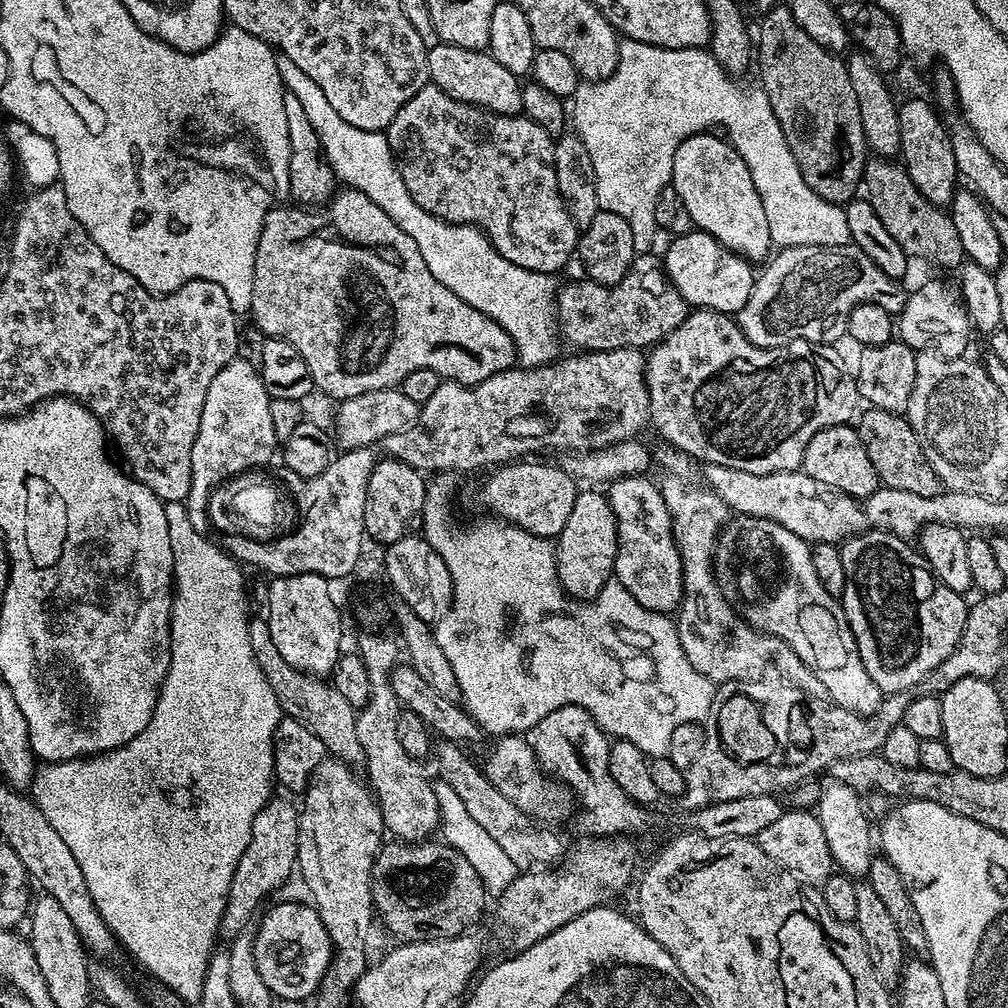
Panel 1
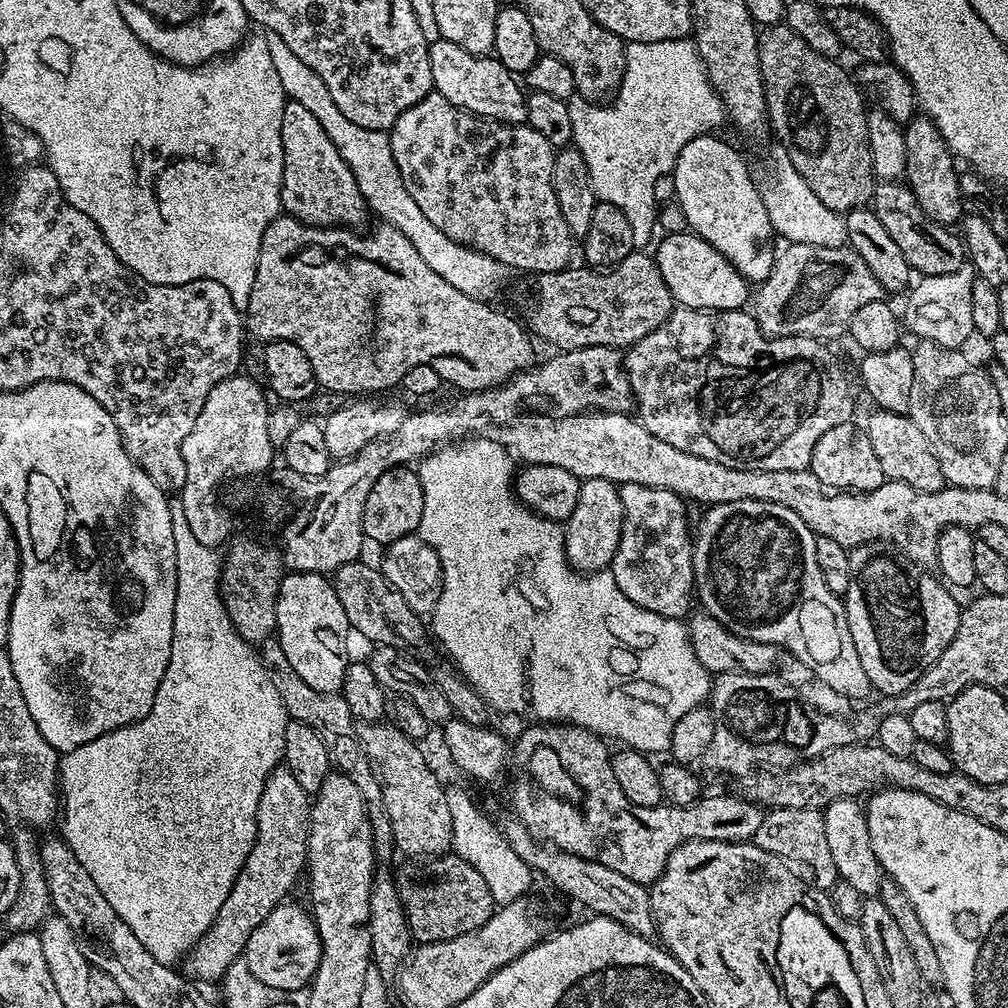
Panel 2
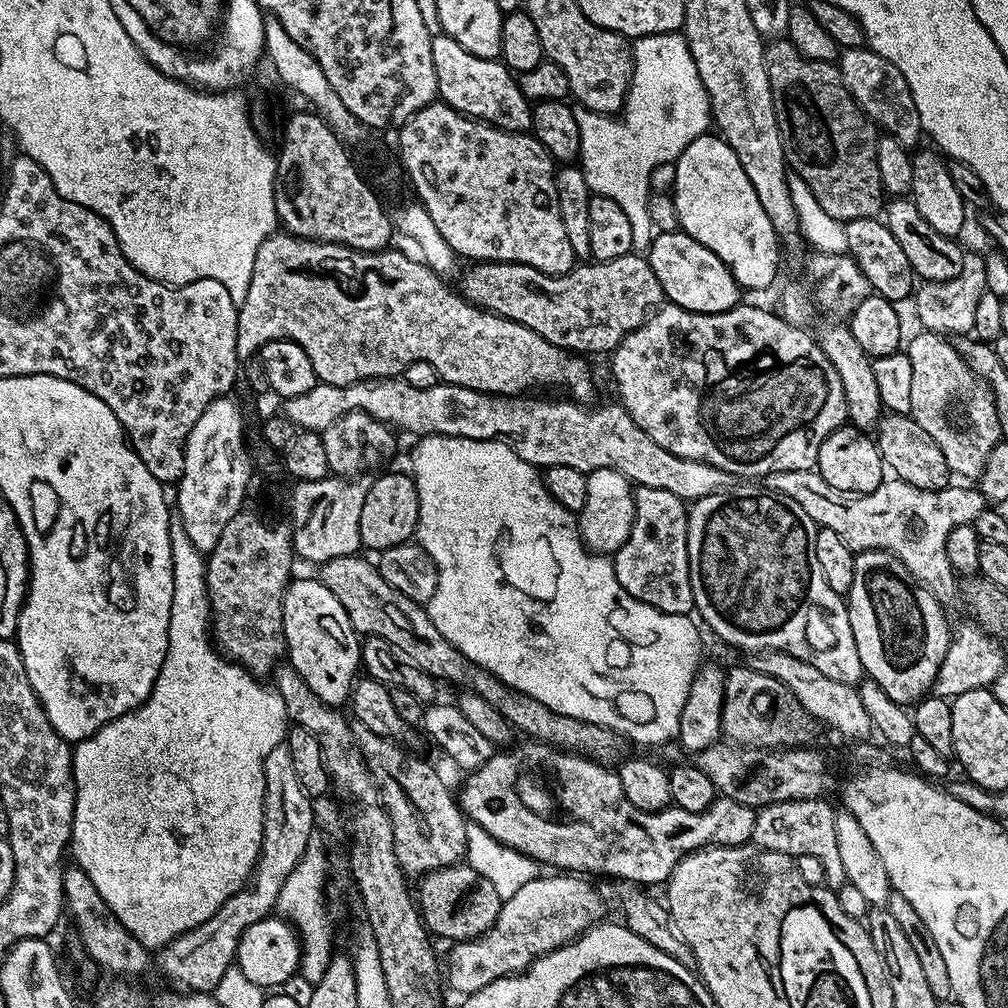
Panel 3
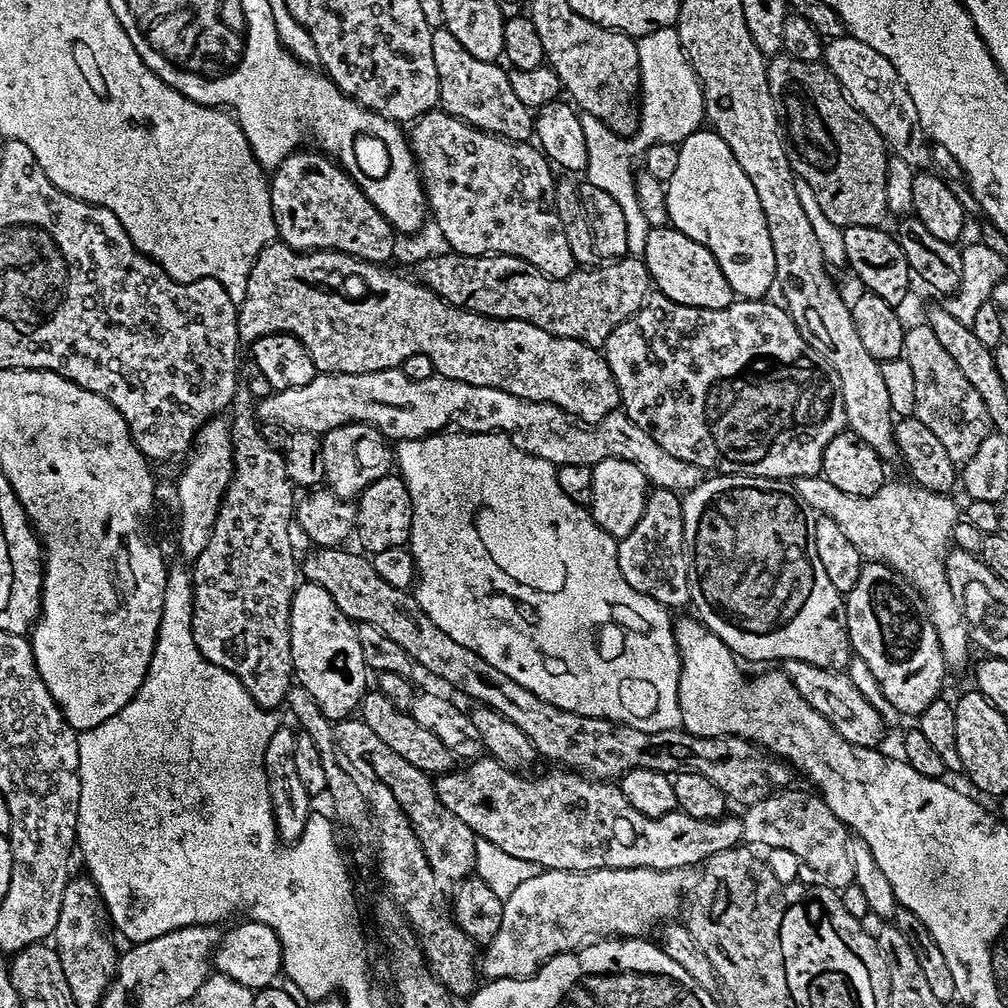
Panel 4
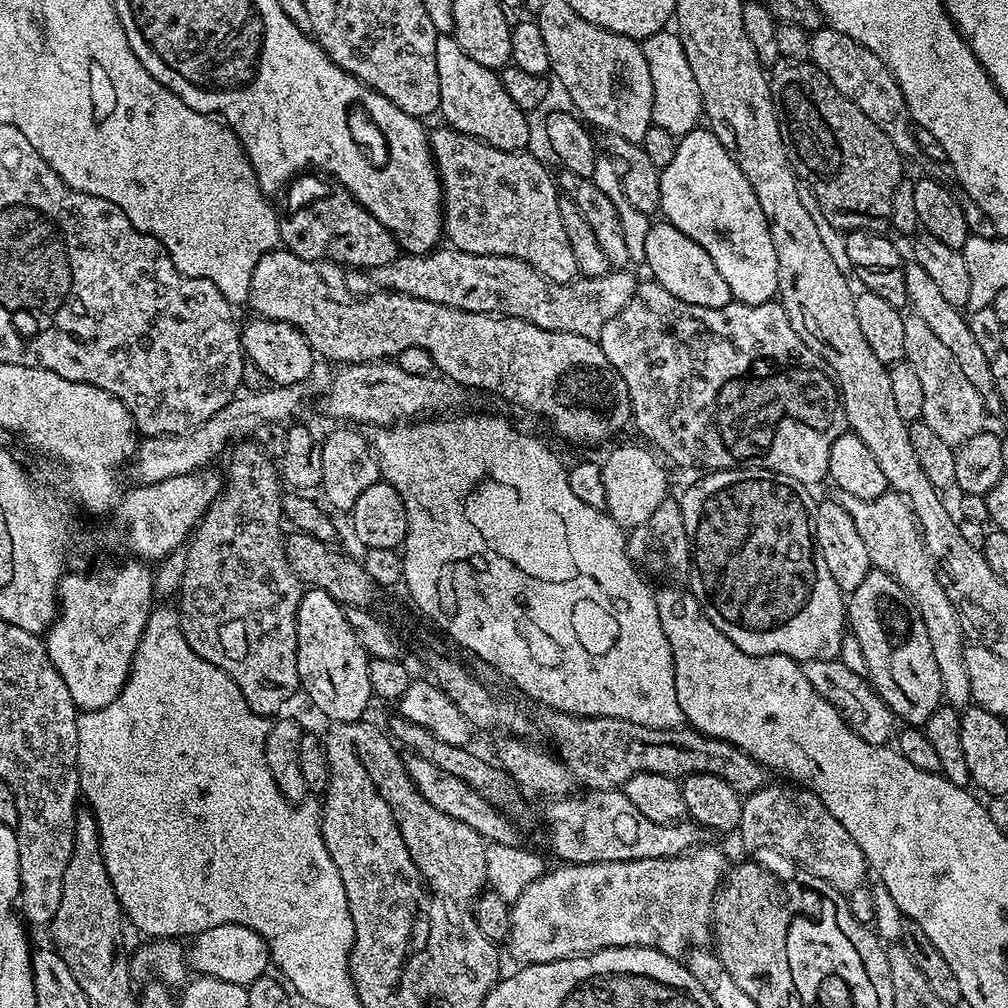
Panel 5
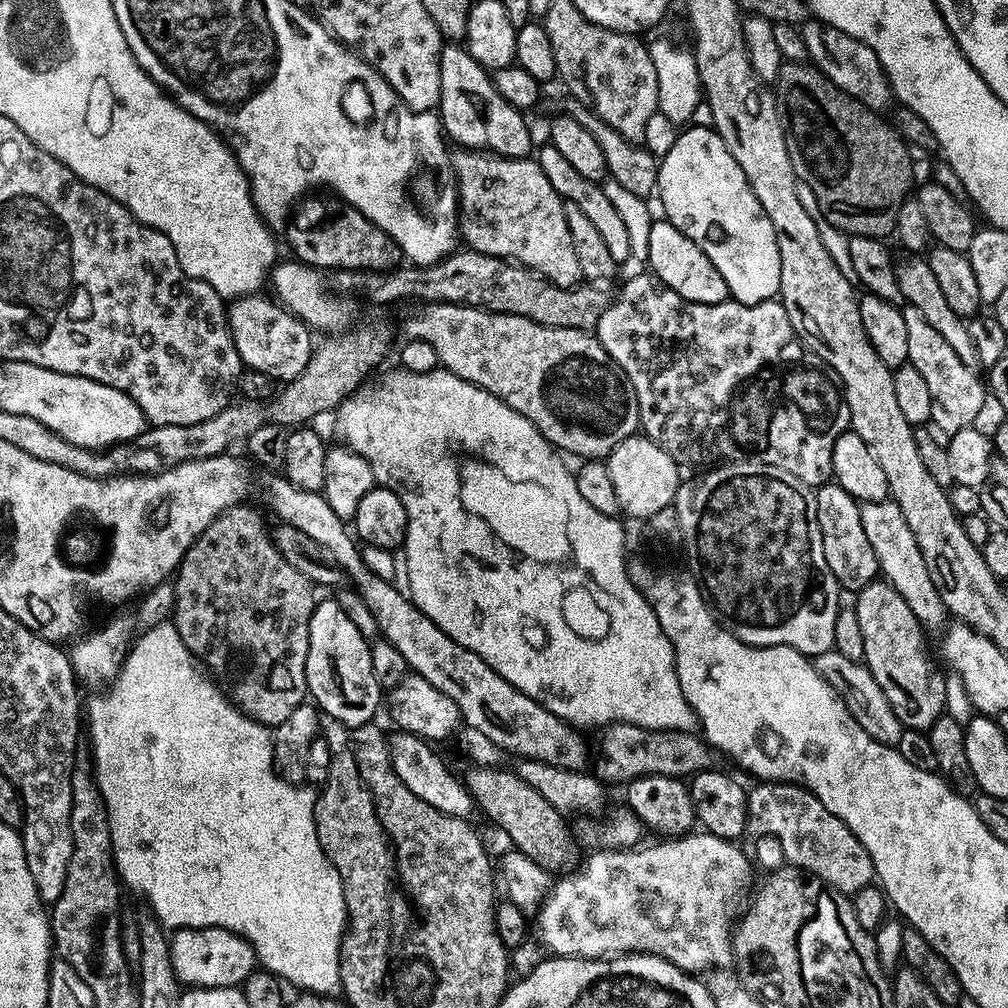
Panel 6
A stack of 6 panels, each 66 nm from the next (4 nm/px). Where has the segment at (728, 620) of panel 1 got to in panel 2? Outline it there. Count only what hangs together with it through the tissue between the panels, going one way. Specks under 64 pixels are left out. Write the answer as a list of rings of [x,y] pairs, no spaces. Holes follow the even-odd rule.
[[[703,610],[689,615],[686,627],[690,642],[694,646],[694,654],[698,654],[698,662],[703,671],[709,674],[745,672],[755,676],[779,676],[803,703],[810,705],[814,710],[831,716],[847,717],[849,715],[848,697],[838,694],[834,686],[822,682],[822,678],[818,678],[814,670],[810,670],[797,656],[790,654],[784,648],[779,648],[776,644],[763,644],[746,638],[738,638]]]

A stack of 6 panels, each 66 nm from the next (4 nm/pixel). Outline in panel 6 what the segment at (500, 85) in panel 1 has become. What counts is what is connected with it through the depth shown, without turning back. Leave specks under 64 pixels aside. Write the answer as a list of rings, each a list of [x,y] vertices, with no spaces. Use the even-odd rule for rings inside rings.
[[[448,42],[440,49],[442,90],[438,115],[444,135],[464,150],[491,152],[515,160],[533,151],[532,132],[528,129],[525,113],[518,111],[494,86],[489,69],[483,68],[468,52],[467,47]],[[532,148],[532,149],[531,149]],[[530,151],[530,152],[528,152]]]

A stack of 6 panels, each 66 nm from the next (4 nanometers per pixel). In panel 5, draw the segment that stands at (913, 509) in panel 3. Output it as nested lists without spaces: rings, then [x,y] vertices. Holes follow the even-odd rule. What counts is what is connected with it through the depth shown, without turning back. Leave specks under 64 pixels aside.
[[[891,490],[873,500],[854,498],[854,494],[840,492],[838,502],[844,507],[846,514],[850,514],[850,518],[854,522],[854,530],[858,530],[862,542],[866,542],[866,554],[870,554],[873,569],[890,574],[890,578],[894,578],[894,582],[898,582],[898,586],[902,586],[902,590],[908,592],[908,597],[914,602],[918,614],[922,614],[922,622],[926,622],[926,634],[930,637],[930,646],[934,650],[934,662],[938,662],[938,674],[942,674],[944,700],[951,708],[963,710],[969,707],[973,703],[973,698],[970,674],[966,670],[966,658],[964,657],[966,628],[954,602],[950,602],[950,598],[946,598],[946,590],[942,590],[942,582],[938,582],[936,567],[928,556],[928,549],[924,547],[924,537],[920,533],[919,524],[916,523],[916,515],[912,513],[912,505],[905,497],[898,496]]]

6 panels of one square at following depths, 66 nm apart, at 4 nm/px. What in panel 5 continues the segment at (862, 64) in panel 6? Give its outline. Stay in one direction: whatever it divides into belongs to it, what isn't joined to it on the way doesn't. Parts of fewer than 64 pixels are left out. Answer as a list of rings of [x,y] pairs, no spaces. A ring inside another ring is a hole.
[[[830,26],[820,28],[811,37],[811,63],[816,64],[830,78],[836,89],[844,97],[850,98],[890,138],[900,156],[910,162],[914,160],[929,179],[943,184],[953,183],[956,178],[953,164],[948,161],[934,162],[918,146],[905,96],[893,72],[882,60],[869,47],[863,47],[849,35]]]

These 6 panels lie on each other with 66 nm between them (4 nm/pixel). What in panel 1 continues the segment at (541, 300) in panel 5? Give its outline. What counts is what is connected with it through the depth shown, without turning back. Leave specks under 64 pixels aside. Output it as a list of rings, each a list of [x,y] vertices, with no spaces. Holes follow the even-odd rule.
[[[640,254],[632,261],[632,269],[624,275],[622,282],[614,285],[599,284],[587,278],[579,278],[556,293],[556,327],[559,335],[573,344],[573,349],[584,352],[605,352],[619,348],[651,349],[669,336],[675,328],[682,326],[690,305],[678,294],[672,279],[664,271],[659,255]]]

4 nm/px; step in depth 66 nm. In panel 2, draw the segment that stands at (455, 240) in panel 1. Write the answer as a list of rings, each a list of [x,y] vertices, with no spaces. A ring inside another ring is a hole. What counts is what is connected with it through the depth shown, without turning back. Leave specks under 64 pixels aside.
[[[322,86],[315,87],[289,87],[286,92],[287,99],[302,102],[302,106],[306,106],[306,110],[310,110],[310,114],[314,114],[318,122],[322,122],[322,130],[330,134],[330,142],[338,146],[338,154],[342,154],[346,166],[350,166],[369,209],[375,215],[377,212],[383,223],[394,226],[402,234],[406,234],[414,250],[422,254],[426,266],[430,266],[434,274],[446,278],[446,282],[462,290],[462,294],[470,294],[476,300],[491,301],[493,299],[491,296],[496,295],[504,284],[504,275],[506,275],[504,265],[474,248],[467,248],[464,244],[446,238],[446,234],[442,234],[442,230],[438,230],[438,226],[434,226],[434,222],[430,222],[430,218],[426,218],[426,214],[418,210],[418,202],[410,198],[410,190],[406,190],[406,182],[402,182],[398,162],[394,162],[394,150],[390,150],[388,132],[354,126],[354,122],[350,122],[350,118],[346,118],[346,114],[342,114],[342,110],[334,106],[330,90]]]

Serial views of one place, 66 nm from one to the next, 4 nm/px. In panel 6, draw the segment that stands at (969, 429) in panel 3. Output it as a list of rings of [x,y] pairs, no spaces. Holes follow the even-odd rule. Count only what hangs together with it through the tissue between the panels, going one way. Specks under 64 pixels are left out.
[[[904,308],[906,318],[906,343],[910,345],[908,363],[922,374],[922,379],[926,381],[926,387],[930,389],[932,399],[931,423],[937,424],[944,431],[944,434],[951,434],[971,428],[977,423],[980,411],[984,408],[984,396],[986,400],[986,384],[983,379],[976,377],[976,368],[966,366],[958,354],[954,354],[954,349],[946,343],[946,338],[922,318],[922,313],[913,308]]]

